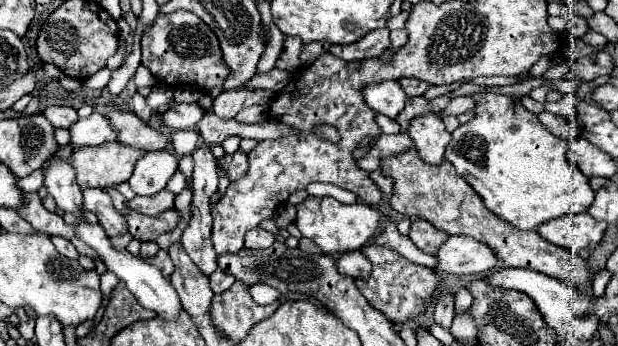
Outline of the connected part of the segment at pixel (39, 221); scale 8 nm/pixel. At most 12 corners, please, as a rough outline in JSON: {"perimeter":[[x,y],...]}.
{"perimeter":[[37,194],[19,208],[37,232],[71,240],[79,254],[95,256],[59,214],[49,212]]}

